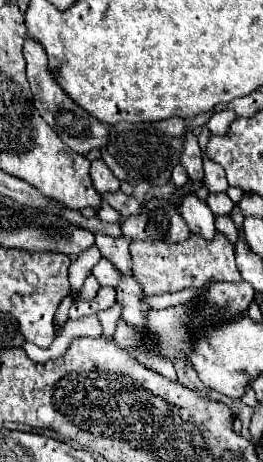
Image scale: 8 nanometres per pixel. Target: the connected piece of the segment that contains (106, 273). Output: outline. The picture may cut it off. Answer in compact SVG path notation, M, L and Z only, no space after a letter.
M107 258L99 260L99 264L93 268L93 276L99 280L101 286L117 286L123 280L123 274L119 274L119 270L115 270L115 266L107 262Z

